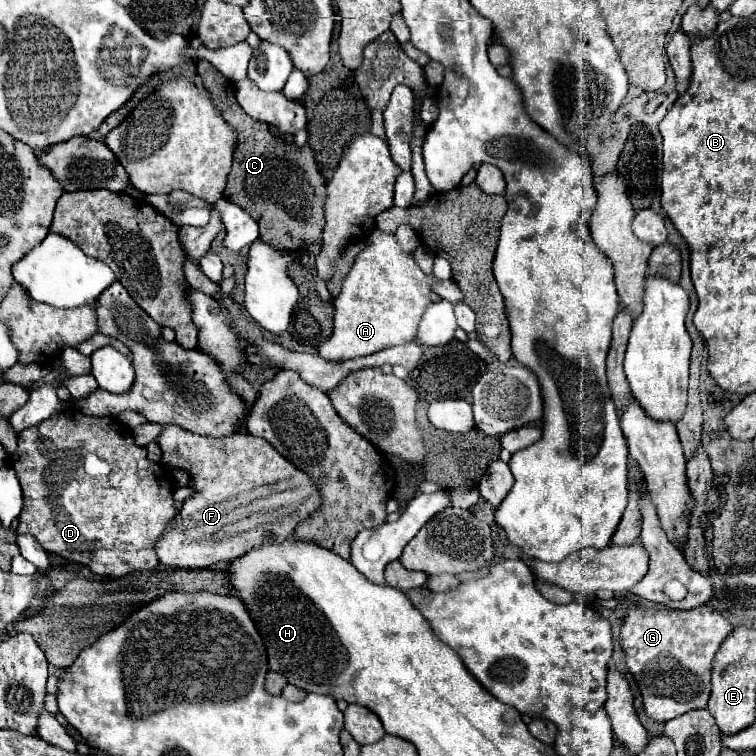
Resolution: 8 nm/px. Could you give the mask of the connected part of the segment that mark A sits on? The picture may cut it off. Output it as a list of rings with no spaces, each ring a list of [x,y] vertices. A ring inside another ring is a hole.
[[[373,231],[367,239],[367,247],[359,253],[351,273],[345,277],[339,297],[333,299],[335,327],[333,335],[319,347],[321,357],[345,361],[413,341],[419,319],[431,303],[429,293],[431,287],[425,273],[411,255],[399,249],[395,235]]]

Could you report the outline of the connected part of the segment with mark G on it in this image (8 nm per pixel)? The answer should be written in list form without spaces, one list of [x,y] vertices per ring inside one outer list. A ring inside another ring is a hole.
[[[641,605],[627,609],[619,641],[627,669],[639,685],[649,719],[665,723],[691,709],[707,707],[711,691],[711,663],[731,631],[731,623],[711,605],[701,605],[689,611]]]

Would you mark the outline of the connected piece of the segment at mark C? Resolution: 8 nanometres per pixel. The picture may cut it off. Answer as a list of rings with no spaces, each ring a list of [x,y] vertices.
[[[201,59],[197,73],[209,91],[221,117],[237,133],[237,147],[233,151],[233,167],[227,179],[223,197],[243,207],[259,225],[259,239],[285,251],[305,251],[313,243],[321,243],[325,225],[323,201],[325,201],[325,179],[321,177],[313,151],[285,143],[275,137],[267,123],[251,119],[235,99],[233,81],[225,79],[209,61]]]

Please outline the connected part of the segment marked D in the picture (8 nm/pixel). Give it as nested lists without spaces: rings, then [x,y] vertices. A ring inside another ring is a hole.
[[[81,411],[57,413],[19,435],[19,449],[9,457],[9,465],[17,473],[25,499],[17,533],[33,535],[45,551],[83,563],[97,575],[121,577],[135,569],[155,569],[159,565],[155,541],[177,513],[173,477],[169,469],[147,459],[145,447],[135,443],[133,431],[123,427],[119,419],[89,417]]]

